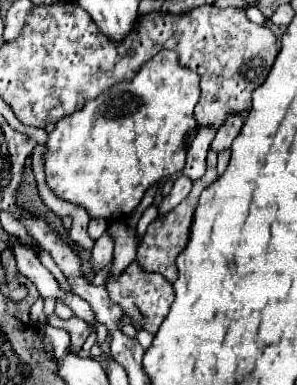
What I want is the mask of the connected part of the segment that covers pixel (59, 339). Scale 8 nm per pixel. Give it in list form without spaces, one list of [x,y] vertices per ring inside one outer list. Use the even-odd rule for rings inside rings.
[[[52,325],[48,327],[42,327],[40,329],[40,337],[44,341],[44,347],[46,347],[46,353],[48,355],[54,355],[54,359],[60,361],[60,357],[68,355],[68,345],[70,345],[70,337],[64,329],[56,329]]]

